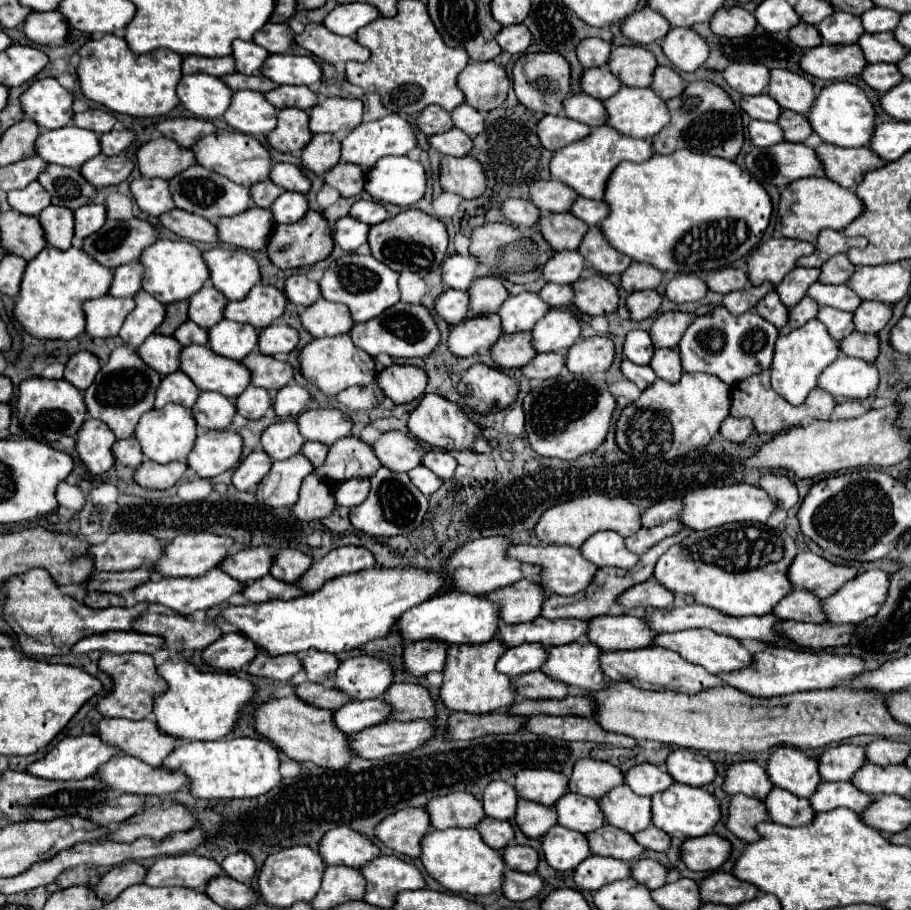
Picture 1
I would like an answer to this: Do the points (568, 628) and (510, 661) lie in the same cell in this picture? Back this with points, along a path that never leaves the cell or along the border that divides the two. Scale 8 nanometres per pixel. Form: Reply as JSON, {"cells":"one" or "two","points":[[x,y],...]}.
{"cells":"two","points":[[508,648],[518,647],[520,644],[523,643],[542,643],[547,648]]}

